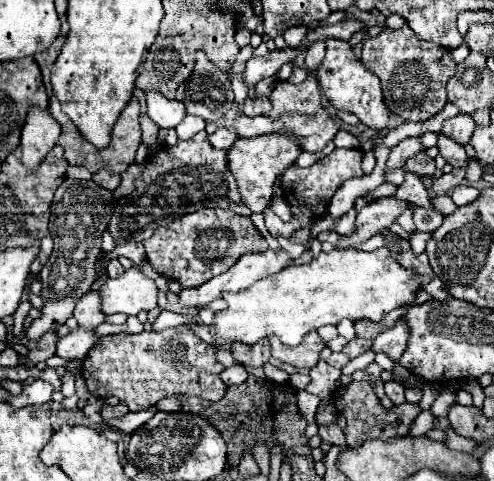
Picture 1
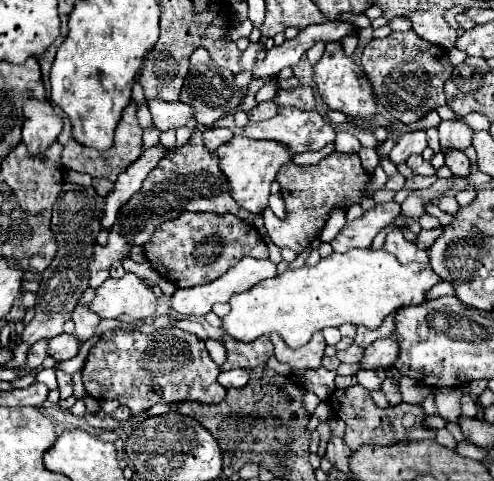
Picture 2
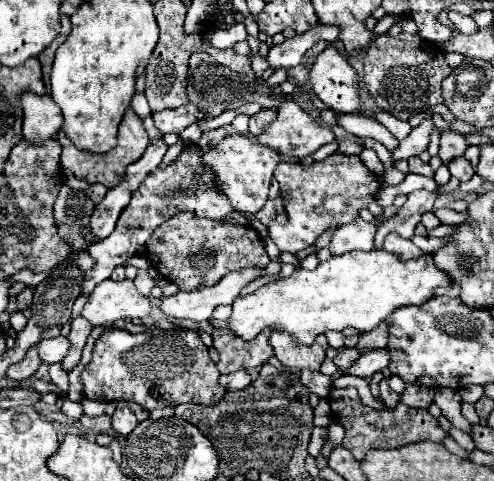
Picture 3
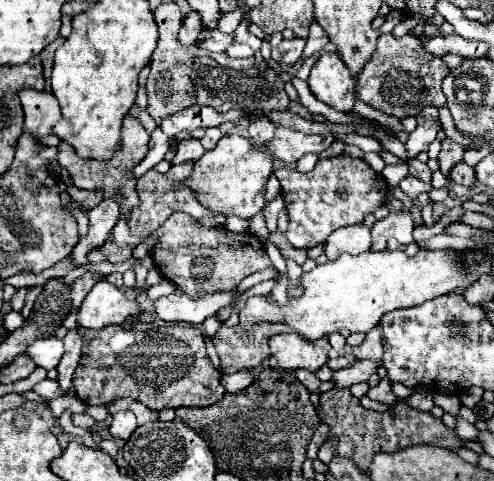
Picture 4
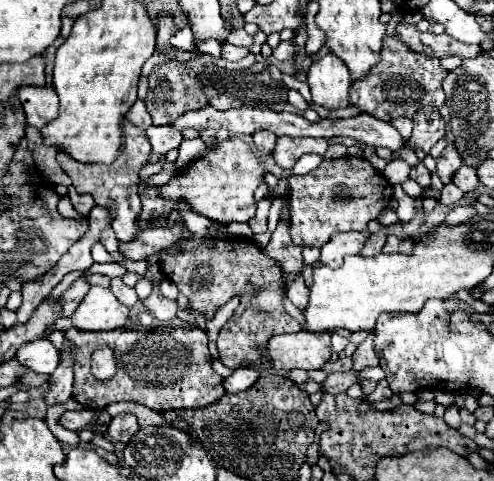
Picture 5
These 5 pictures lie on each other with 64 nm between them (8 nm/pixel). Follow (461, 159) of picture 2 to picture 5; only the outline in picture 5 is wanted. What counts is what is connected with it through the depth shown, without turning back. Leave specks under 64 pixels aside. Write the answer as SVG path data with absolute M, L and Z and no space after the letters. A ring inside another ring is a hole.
M462 166L456 174L454 174L454 184L464 190L464 192L474 192L478 188L478 176L476 176L476 170L474 168L468 168L468 166Z

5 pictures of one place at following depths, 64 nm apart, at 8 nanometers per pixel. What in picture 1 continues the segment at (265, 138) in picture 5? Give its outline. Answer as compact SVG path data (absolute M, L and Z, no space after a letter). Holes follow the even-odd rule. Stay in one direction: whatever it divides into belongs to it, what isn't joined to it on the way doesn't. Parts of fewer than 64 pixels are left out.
M254 98L244 102L244 114L246 116L266 116L272 110L272 104L268 98Z

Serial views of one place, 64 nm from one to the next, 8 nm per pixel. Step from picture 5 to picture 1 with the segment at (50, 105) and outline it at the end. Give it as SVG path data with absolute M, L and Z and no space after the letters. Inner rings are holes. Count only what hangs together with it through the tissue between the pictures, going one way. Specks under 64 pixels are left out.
M30 108L28 120L22 128L22 164L26 168L36 168L48 150L56 144L60 136L60 124L50 116L48 110Z

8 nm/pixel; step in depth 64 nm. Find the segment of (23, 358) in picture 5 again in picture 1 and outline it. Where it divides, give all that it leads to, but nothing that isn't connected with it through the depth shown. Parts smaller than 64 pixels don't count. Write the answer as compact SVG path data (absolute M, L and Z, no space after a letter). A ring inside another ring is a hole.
M74 328L66 336L60 336L56 340L56 356L72 360L72 358L84 358L88 350L96 344L94 332L88 332L84 328Z

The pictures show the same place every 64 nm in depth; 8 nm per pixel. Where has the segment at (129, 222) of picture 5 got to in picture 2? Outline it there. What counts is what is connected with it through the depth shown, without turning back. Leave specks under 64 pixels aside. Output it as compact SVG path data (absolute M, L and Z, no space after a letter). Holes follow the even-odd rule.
M130 102L122 114L122 120L116 128L116 140L114 140L114 146L106 152L98 152L94 148L84 148L80 144L76 144L76 140L72 140L70 136L70 120L62 114L64 118L64 128L58 136L58 142L64 146L62 150L62 164L70 170L76 170L76 172L86 172L90 174L92 178L108 178L110 182L116 182L118 174L122 174L134 160L140 158L142 154L142 128L138 124L138 118L136 118L136 104Z

